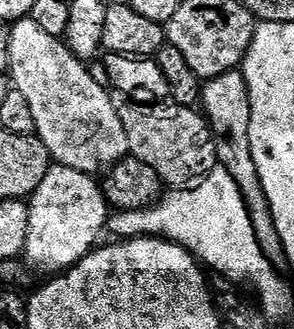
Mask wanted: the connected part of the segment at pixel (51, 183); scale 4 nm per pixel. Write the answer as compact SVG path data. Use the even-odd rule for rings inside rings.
M53 164L32 192L28 207L28 226L23 256L33 270L45 269L56 275L87 257L105 232L110 206L104 198L101 182L93 174L74 167ZM96 241L96 242L95 242ZM36 268L36 269L35 269Z

